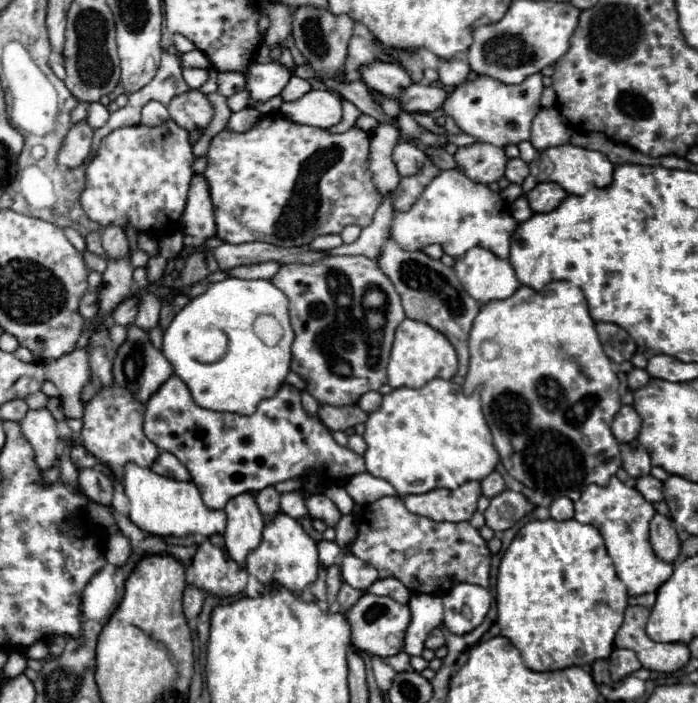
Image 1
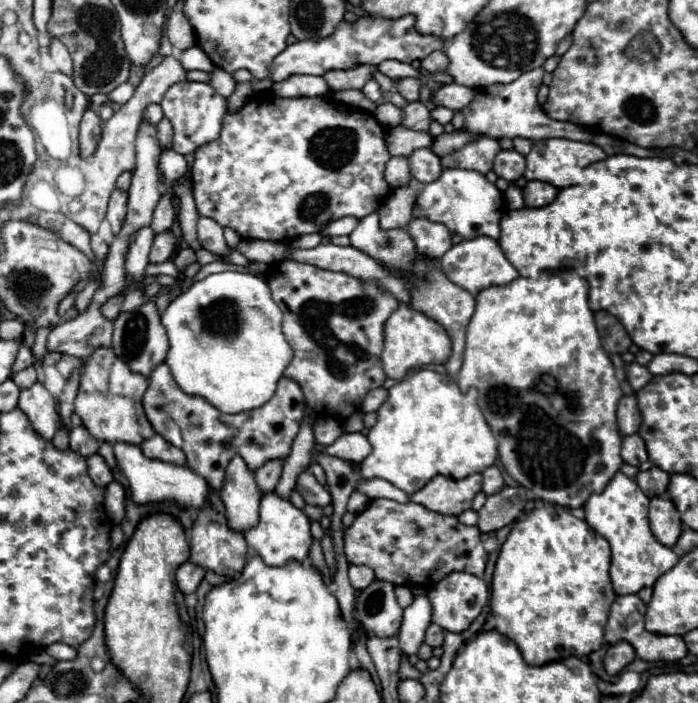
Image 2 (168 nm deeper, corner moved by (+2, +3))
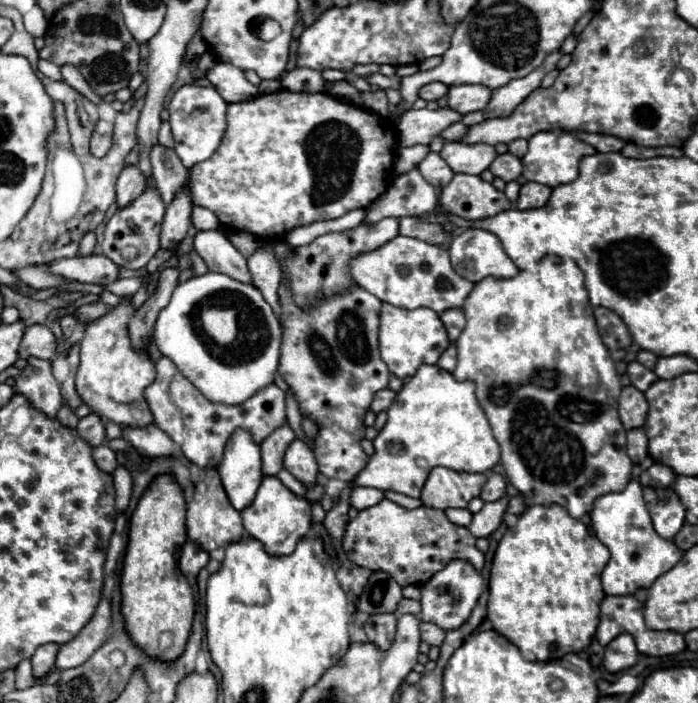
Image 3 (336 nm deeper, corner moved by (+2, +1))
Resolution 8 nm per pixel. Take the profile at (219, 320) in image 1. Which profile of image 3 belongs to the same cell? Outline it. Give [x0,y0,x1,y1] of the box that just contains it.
[153,273,281,405]

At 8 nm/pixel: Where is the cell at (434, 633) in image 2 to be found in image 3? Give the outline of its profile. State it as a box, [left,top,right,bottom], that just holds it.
[421,623,445,645]

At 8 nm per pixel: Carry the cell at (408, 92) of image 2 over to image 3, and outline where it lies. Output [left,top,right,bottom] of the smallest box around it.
[419,83,449,101]

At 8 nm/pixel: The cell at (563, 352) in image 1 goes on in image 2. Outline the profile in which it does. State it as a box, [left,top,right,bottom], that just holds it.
[439,237,623,507]

